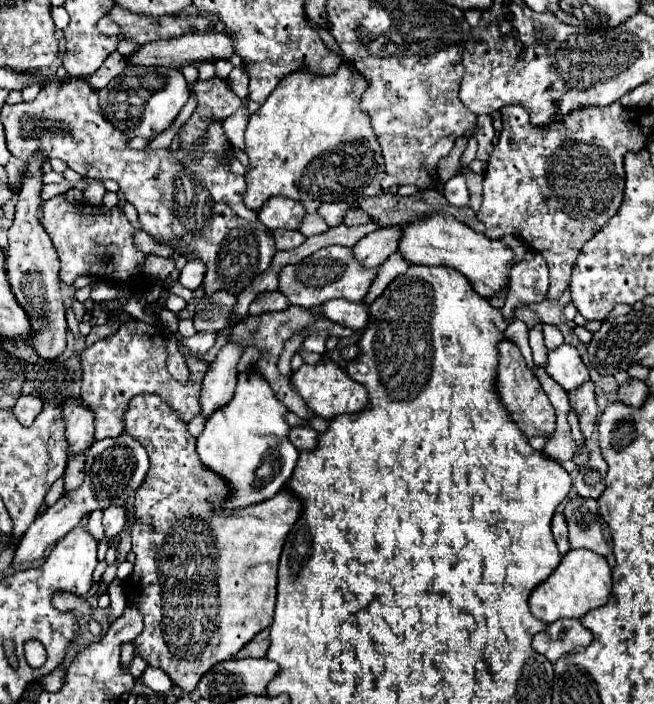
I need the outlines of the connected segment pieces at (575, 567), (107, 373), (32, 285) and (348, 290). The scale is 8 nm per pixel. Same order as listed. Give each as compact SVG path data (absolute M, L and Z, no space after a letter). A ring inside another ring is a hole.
M569 550L557 570L537 586L529 598L529 606L535 618L545 624L553 624L561 618L583 618L589 610L605 606L611 596L611 568L607 560L591 550Z
M129 320L121 324L113 334L89 346L81 356L83 368L83 382L81 382L81 398L95 408L95 440L103 438L117 438L125 430L125 412L133 396L141 392L161 396L181 420L189 422L201 414L199 394L203 376L209 368L207 362L199 358L187 358L189 368L189 382L181 384L171 378L167 370L167 346L165 346L165 332L163 326L147 324L141 320Z
M31 158L27 166L27 178L21 184L19 198L17 198L17 212L13 226L9 230L9 248L7 248L7 276L11 292L15 300L25 310L31 322L31 336L29 342L37 350L37 354L45 360L57 360L67 348L67 320L65 320L65 306L63 296L59 294L59 258L49 242L47 232L37 220L37 210L41 206L39 192L43 186L43 158Z
M335 244L335 246L325 246L317 250L315 254L303 258L299 264L285 266L279 276L279 290L289 298L291 304L301 306L301 308L325 304L327 300L333 300L333 298L361 302L367 296L375 278L377 278L377 268L369 270L361 266L355 260L351 248Z

